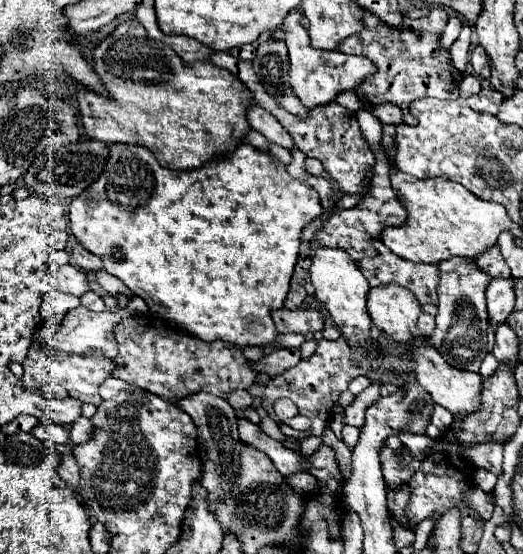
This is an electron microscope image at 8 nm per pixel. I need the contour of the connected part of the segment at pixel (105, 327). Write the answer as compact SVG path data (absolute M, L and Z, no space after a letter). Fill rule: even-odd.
M134 296L128 302L128 306L120 308L118 312L106 312L106 310L104 312L92 312L92 310L86 310L84 306L78 306L64 316L62 324L42 324L40 330L34 334L34 338L48 344L52 350L64 350L64 352L72 352L72 354L84 354L90 350L100 350L108 358L114 358L114 354L118 354L118 344L114 342L114 326L122 318L134 318L134 316L142 316L142 314L150 314L150 308L138 296Z

